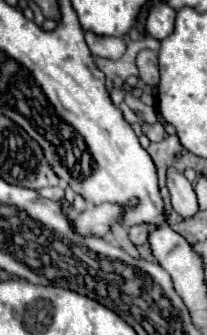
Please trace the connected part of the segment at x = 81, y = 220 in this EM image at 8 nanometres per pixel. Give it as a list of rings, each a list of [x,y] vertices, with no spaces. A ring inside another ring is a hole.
[[[102,203],[86,209],[80,215],[72,215],[72,225],[80,235],[98,235],[104,237],[110,229],[110,223],[122,217],[122,207],[112,203]]]

